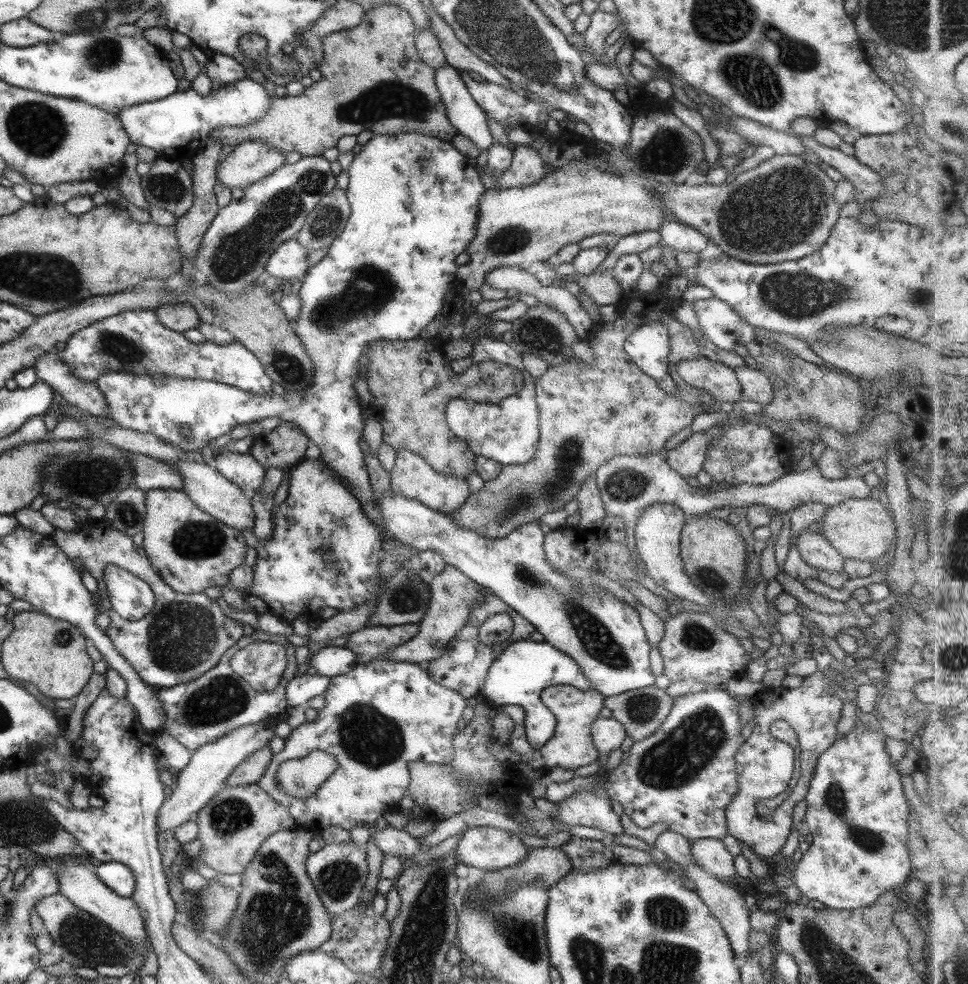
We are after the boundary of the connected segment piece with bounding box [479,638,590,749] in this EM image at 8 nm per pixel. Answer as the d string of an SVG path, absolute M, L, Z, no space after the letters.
M527 638L507 645L499 657L491 663L479 695L487 704L497 708L503 705L521 707L525 713L524 731L526 739L536 749L553 736L553 728L556 725L553 714L541 703L539 694L543 688L555 685L569 685L583 691L590 688L589 681L579 670L573 658L555 650L544 640L536 642Z

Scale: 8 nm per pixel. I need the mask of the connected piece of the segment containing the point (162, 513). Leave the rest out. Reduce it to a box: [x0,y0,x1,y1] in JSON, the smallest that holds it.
[141,489,247,594]

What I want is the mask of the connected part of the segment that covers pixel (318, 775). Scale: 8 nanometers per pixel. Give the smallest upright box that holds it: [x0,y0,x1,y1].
[274,751,337,800]

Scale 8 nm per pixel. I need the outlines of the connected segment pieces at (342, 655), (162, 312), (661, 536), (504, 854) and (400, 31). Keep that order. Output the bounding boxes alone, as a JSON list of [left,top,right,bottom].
[[308,646,357,678],[154,301,201,333],[633,502,710,608],[454,826,527,871],[209,3,459,157]]

